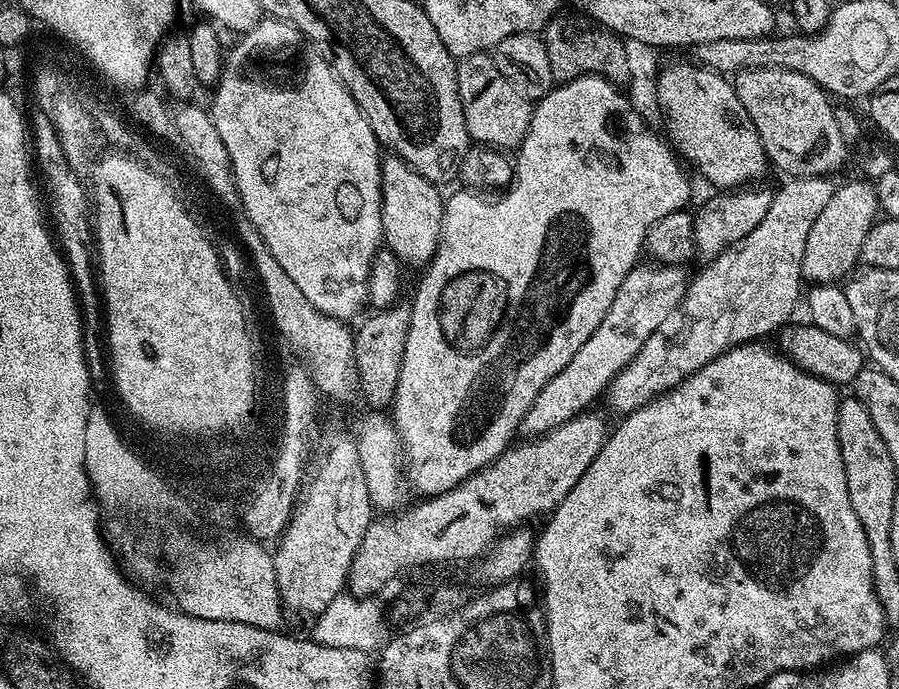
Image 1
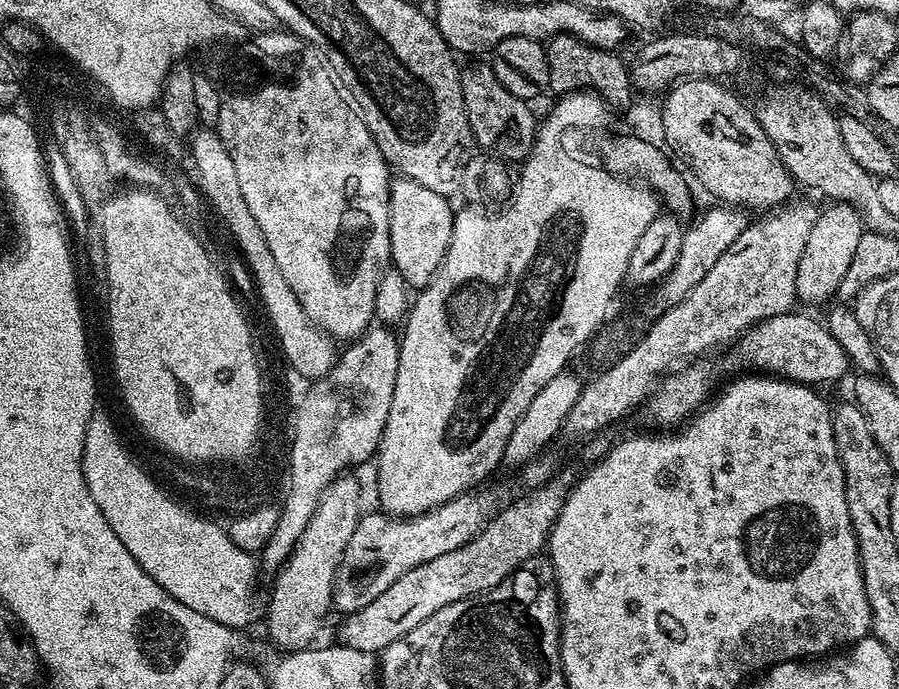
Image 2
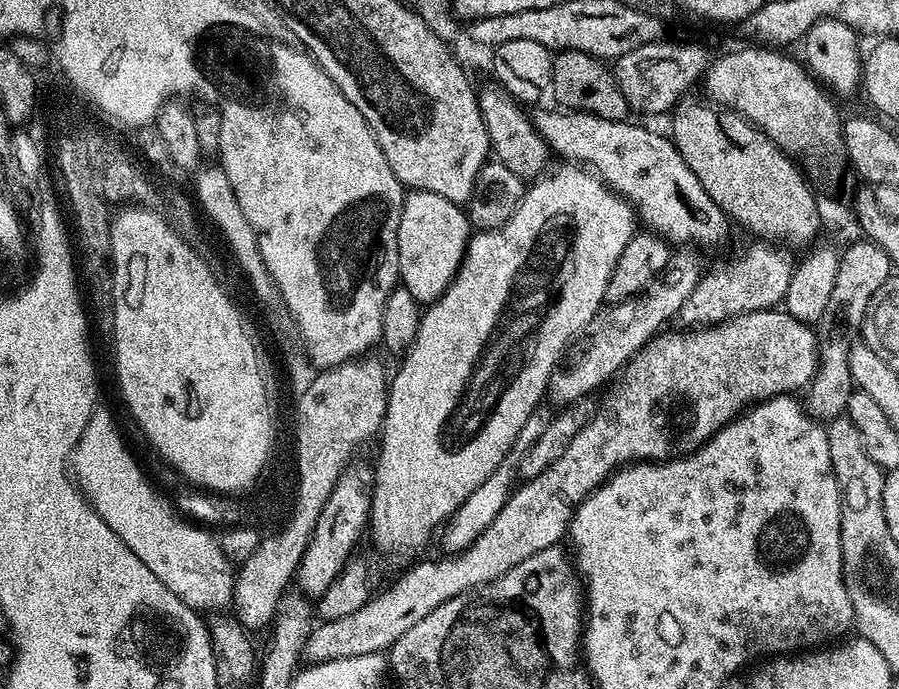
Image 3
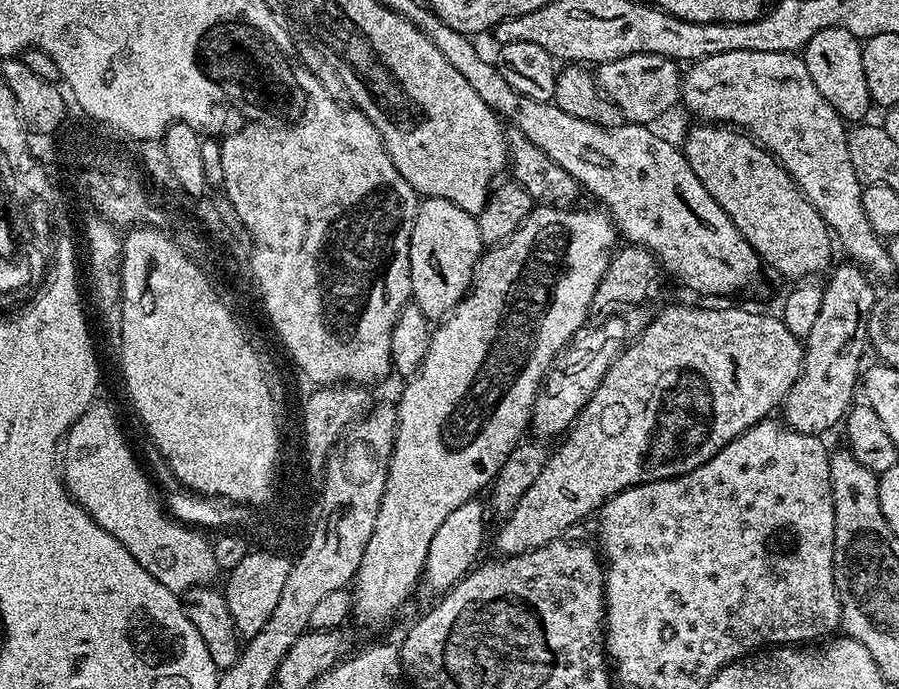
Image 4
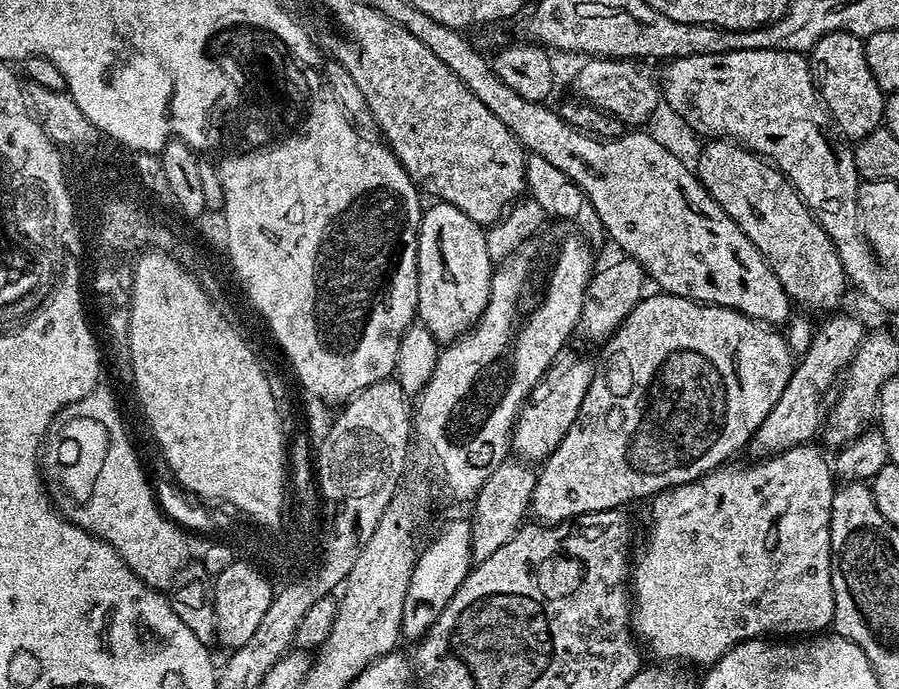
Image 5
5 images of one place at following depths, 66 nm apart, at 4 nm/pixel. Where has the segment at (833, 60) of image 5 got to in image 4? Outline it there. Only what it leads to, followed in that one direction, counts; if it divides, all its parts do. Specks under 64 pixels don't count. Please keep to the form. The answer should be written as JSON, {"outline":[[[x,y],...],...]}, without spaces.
{"outline":[[[823,28],[814,34],[814,38],[810,38],[810,42],[802,49],[802,55],[806,70],[810,70],[810,78],[814,78],[822,98],[834,106],[840,119],[845,122],[863,121],[873,103],[866,86],[866,70],[862,70],[861,37],[850,34],[850,30]]]}

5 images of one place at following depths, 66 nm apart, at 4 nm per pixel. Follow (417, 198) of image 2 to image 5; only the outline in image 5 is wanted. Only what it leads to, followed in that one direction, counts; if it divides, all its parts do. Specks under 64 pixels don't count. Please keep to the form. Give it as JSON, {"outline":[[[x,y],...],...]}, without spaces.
{"outline":[[[432,202],[423,209],[420,217],[420,233],[416,257],[418,258],[418,306],[416,314],[419,323],[430,330],[430,334],[438,342],[451,342],[460,339],[477,320],[480,319],[488,304],[492,289],[492,274],[494,271],[493,253],[486,246],[485,229],[462,210],[453,204]]]}

